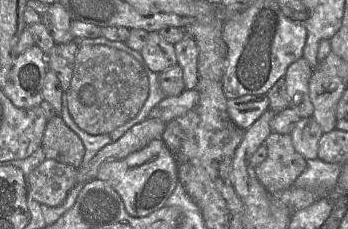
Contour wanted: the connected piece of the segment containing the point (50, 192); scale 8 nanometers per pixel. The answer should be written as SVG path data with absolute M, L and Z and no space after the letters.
M46 158L25 177L28 195L41 205L62 205L77 183L78 168Z

